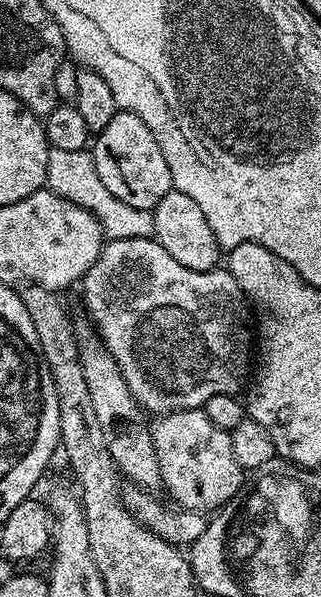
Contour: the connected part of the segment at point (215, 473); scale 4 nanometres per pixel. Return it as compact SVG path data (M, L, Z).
M174 408L169 412L171 414L158 416L163 418L155 422L153 419L150 426L164 490L178 501L177 505L183 510L214 512L225 507L222 506L225 502L237 496L244 477L243 468L236 464L236 456L232 452L230 431L216 428L202 408Z

